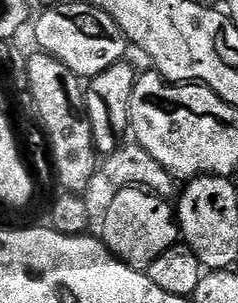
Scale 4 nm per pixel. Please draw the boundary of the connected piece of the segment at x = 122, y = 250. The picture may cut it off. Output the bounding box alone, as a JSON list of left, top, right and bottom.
[100,188,180,272]

